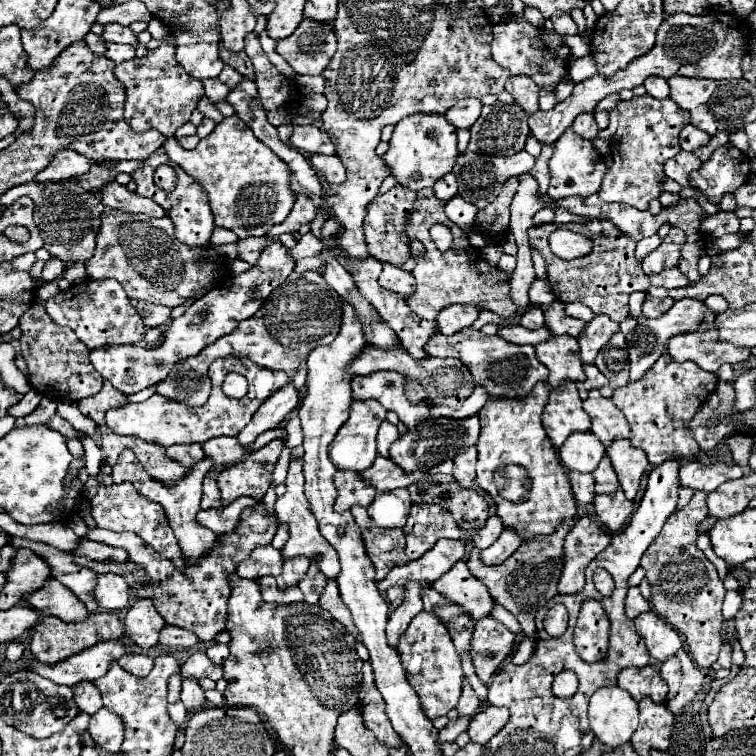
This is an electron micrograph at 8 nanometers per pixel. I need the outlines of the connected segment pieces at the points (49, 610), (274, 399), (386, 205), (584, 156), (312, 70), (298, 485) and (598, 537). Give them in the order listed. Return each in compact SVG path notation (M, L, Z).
M50 578L42 588L26 594L24 600L44 616L58 616L64 622L80 622L88 614L84 602L54 578Z
M292 380L278 390L274 396L268 398L268 402L262 404L262 408L256 410L254 418L250 420L250 424L242 430L242 434L238 436L238 442L242 442L242 446L254 442L254 438L270 428L274 428L278 422L282 422L290 410L294 410L298 404L298 390L294 388Z
M394 186L386 194L378 194L374 202L368 206L368 216L364 218L364 236L368 244L368 252L380 262L390 262L394 266L402 266L410 258L410 242L404 234L406 218L410 216L410 206L414 204L416 194L412 190L402 190L402 186Z
M568 128L554 144L554 154L550 158L550 188L548 196L552 200L562 200L568 196L592 196L600 190L602 178L606 174L604 156L598 154L590 140L580 138L572 128Z
M304 20L290 38L276 42L276 52L298 74L322 74L324 66L336 52L334 30L318 26L318 22Z
M297 446L291 451L292 462L290 462L290 470L288 470L288 478L286 478L286 494L278 498L276 502L276 516L278 520L286 522L290 526L290 540L286 542L286 546L282 548L284 556L306 556L306 558L318 558L318 570L330 578L336 580L338 570L340 570L340 562L338 562L338 554L336 550L322 538L322 534L318 534L318 524L314 522L314 516L310 514L306 496L304 496L304 476L302 476L302 457L304 455L303 446Z
M578 518L576 526L568 532L568 536L564 538L564 568L562 568L562 576L558 582L558 592L560 594L574 594L578 590L582 590L584 586L584 570L586 566L610 544L610 532L600 526L596 520L592 518Z

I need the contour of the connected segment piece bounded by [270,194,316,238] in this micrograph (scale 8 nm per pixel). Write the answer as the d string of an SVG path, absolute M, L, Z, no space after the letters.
M296 194L294 208L288 214L286 222L274 226L272 232L270 232L270 236L276 238L276 236L280 236L284 232L298 232L298 228L302 224L310 224L314 220L314 214L316 214L316 208L314 208L314 204L310 204L310 198L306 198L304 194Z

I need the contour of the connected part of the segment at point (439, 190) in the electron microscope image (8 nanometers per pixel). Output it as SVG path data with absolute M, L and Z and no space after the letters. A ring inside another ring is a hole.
M450 172L450 174L446 174L444 178L440 178L440 180L434 184L432 190L434 190L434 196L436 196L438 200L442 200L442 202L448 202L450 198L454 198L456 192L458 192L458 184L456 184L454 174Z

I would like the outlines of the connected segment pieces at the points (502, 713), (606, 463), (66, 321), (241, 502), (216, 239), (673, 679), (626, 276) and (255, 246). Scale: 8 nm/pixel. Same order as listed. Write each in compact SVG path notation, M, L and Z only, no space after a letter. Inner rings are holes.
M488 706L484 712L476 714L468 726L468 736L476 744L486 744L494 734L502 730L502 726L508 722L508 710L498 706Z
M608 456L602 458L602 462L598 464L598 468L592 474L596 478L596 488L594 488L596 494L614 494L614 490L620 486L618 480L616 480L616 472L614 472Z
M84 280L82 284L76 284L60 294L56 298L48 298L44 302L46 312L50 318L60 324L68 326L76 332L76 336L92 350L98 346L118 346L118 344L138 344L146 332L146 326L130 300L126 298L126 292L122 286L114 280Z
M238 498L238 502L232 502L220 510L216 510L216 508L200 510L196 514L196 520L198 520L198 524L214 530L216 534L224 534L224 532L234 530L234 526L238 524L240 512L250 506L256 506L254 498Z
M214 228L212 232L212 238L210 238L210 244L218 246L218 244L230 244L230 242L236 242L236 234L232 230L226 230L226 228Z
M672 656L672 658L668 658L664 664L662 664L662 668L660 668L660 674L662 674L662 678L666 680L666 684L668 684L668 700L670 698L674 698L674 694L678 692L678 686L680 686L680 666L678 666L678 660Z
M590 220L588 224L564 224L564 228L580 232L588 236L594 242L594 252L578 258L578 260L560 260L550 252L548 236L552 230L560 228L560 224L542 224L542 226L530 226L530 248L538 250L542 258L546 260L546 274L548 284L554 292L554 296L560 302L580 302L588 306L594 314L606 314L614 322L622 322L630 310L628 310L628 298L632 292L648 290L648 276L642 272L640 262L634 258L636 242L632 238L626 238L626 234L618 234L618 228L612 222L606 220Z
M246 238L246 240L238 240L236 244L238 244L238 258L248 262L251 266L256 264L258 254L262 252L264 240L262 238Z

